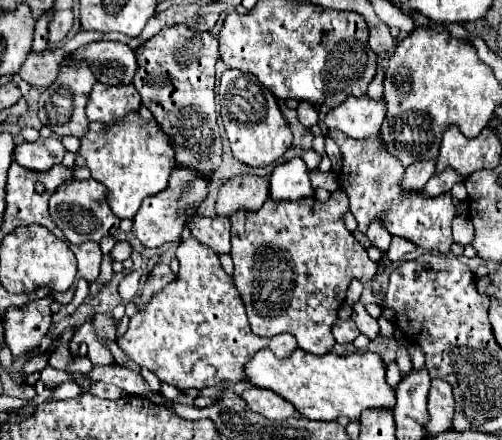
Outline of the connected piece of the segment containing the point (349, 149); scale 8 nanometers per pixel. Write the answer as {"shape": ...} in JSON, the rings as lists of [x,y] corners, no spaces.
{"shape":[[[329,130],[329,134],[343,152],[343,168],[339,174],[339,186],[349,196],[349,202],[351,202],[349,210],[359,224],[359,232],[367,232],[369,220],[383,214],[385,226],[393,236],[401,236],[423,250],[435,250],[435,252],[447,254],[453,244],[451,220],[455,216],[451,194],[445,192],[437,198],[425,198],[421,196],[421,192],[405,194],[399,188],[405,168],[401,166],[401,162],[397,162],[397,158],[393,158],[391,154],[379,148],[381,146],[379,136],[353,140],[337,130]]]}

